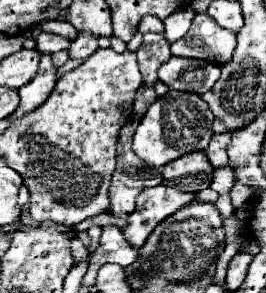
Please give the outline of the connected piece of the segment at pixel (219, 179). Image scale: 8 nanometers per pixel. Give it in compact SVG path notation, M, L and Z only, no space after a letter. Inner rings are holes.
M231 167L215 169L215 179L211 183L211 189L219 193L215 205L221 209L221 217L229 217L233 213L233 207L229 205L229 193L235 183L237 183L237 179L235 179L235 173L231 171Z

